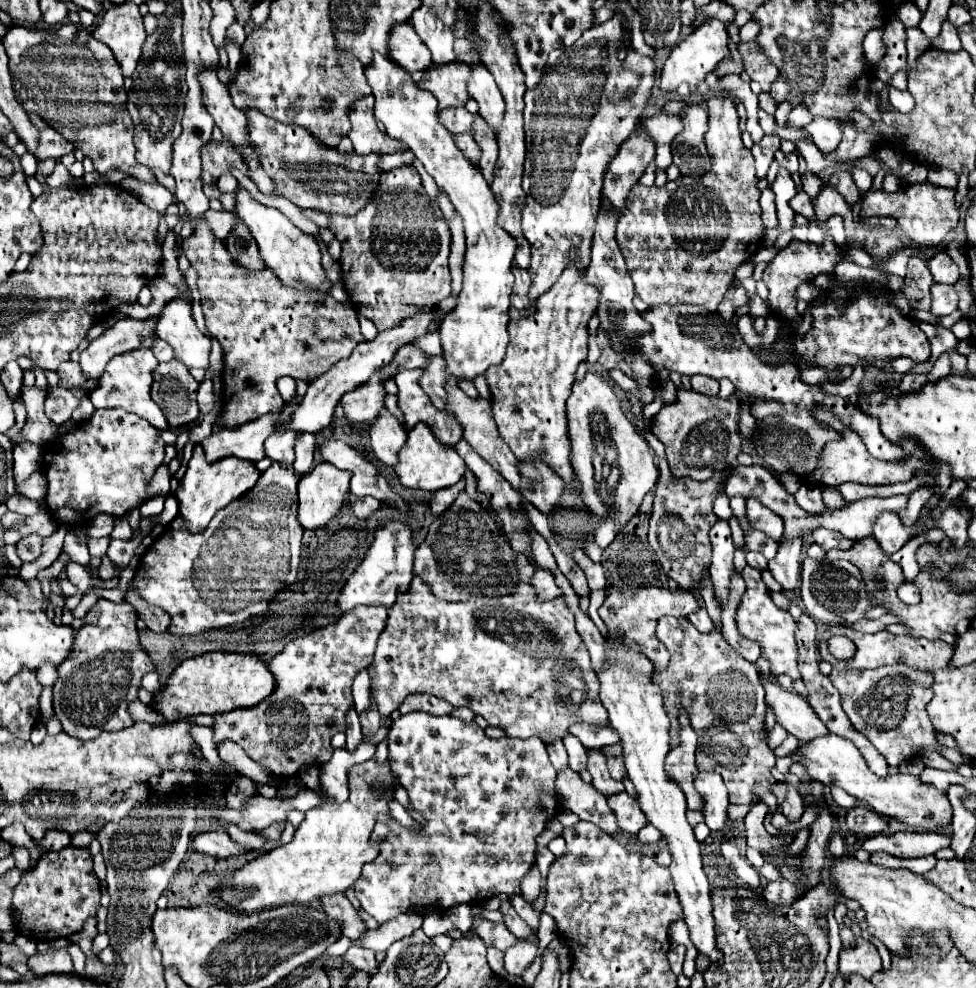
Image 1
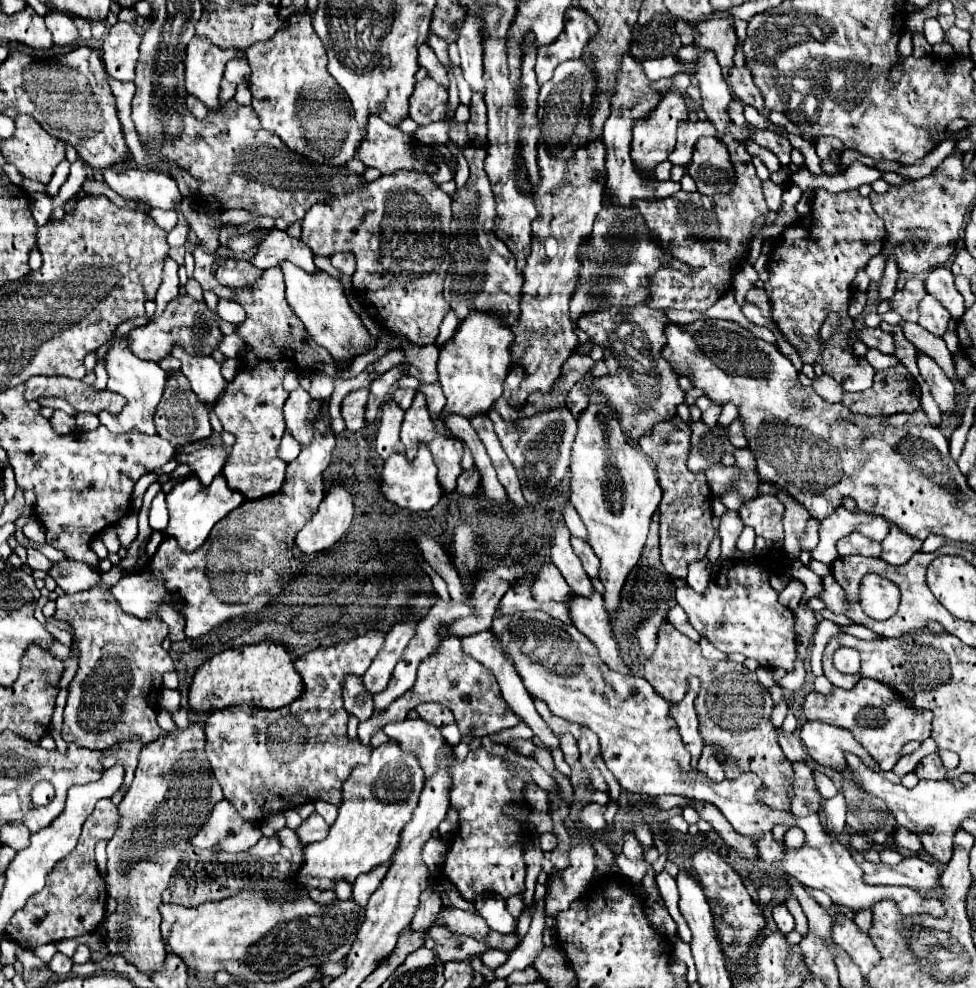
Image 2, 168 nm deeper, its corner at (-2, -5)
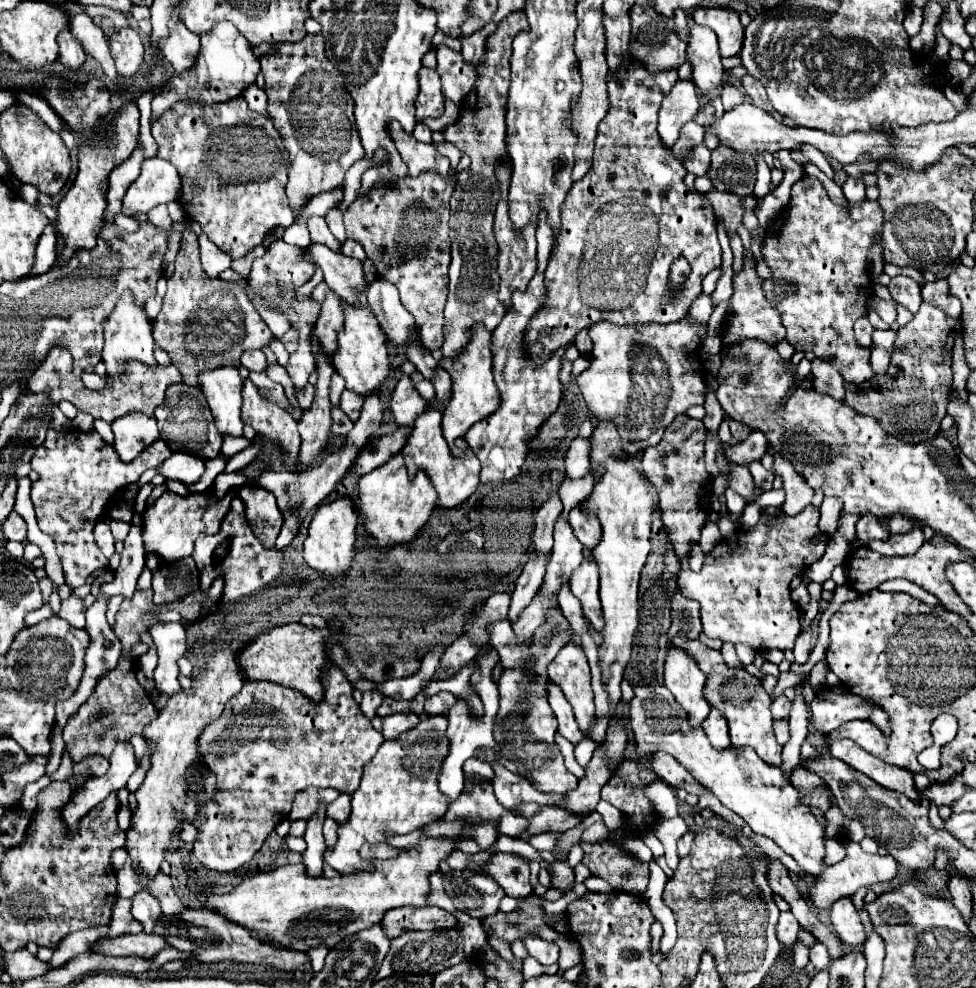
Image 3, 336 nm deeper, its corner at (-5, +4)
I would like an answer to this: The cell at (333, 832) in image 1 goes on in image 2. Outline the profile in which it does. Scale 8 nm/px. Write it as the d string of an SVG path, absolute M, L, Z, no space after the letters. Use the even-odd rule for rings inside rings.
M394 740L374 748L370 762L366 766L356 766L344 782L344 800L338 806L338 818L328 836L304 846L304 862L296 874L290 876L286 898L298 898L306 888L334 890L340 880L354 884L360 874L368 874L376 866L384 864L394 854L400 832L412 818L422 786L422 768L412 754L402 752Z

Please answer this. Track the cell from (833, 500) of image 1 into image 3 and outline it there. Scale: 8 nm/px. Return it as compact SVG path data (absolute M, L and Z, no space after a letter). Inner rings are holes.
M913 529L905 535L891 535L887 541L881 541L879 545L869 545L873 551L881 555L913 555L923 545L923 533L921 529Z

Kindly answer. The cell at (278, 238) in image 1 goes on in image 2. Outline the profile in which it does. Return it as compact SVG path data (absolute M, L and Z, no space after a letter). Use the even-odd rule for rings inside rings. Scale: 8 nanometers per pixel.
M280 262L280 270L284 274L286 300L292 312L302 320L306 332L334 356L334 360L348 364L354 356L376 346L376 338L368 334L360 316L352 312L340 280L324 270L318 270L318 274L306 274L306 270L300 270L300 266L294 266L292 262Z

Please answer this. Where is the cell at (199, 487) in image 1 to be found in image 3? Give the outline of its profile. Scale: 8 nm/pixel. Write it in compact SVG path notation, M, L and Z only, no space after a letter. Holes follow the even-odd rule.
M171 491L163 493L153 505L147 505L143 513L143 537L145 553L155 553L161 563L173 563L177 559L189 557L193 553L193 543L199 535L215 535L221 527L223 517L229 511L235 491L229 491L223 499L213 501L209 493L191 493L189 497L175 495ZM205 503L211 503L205 507Z

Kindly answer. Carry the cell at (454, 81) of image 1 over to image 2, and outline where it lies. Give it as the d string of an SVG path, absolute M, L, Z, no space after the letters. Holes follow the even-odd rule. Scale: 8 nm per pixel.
M424 78L416 84L410 96L410 118L416 124L430 124L446 118L448 112L448 90L438 86L432 78Z

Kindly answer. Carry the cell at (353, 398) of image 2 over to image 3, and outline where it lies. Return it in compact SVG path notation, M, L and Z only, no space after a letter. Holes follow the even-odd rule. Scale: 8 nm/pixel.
M343 391L341 395L341 403L339 407L345 411L345 415L351 419L351 421L357 421L359 415L361 415L361 407L363 407L363 397L355 395L353 391Z

